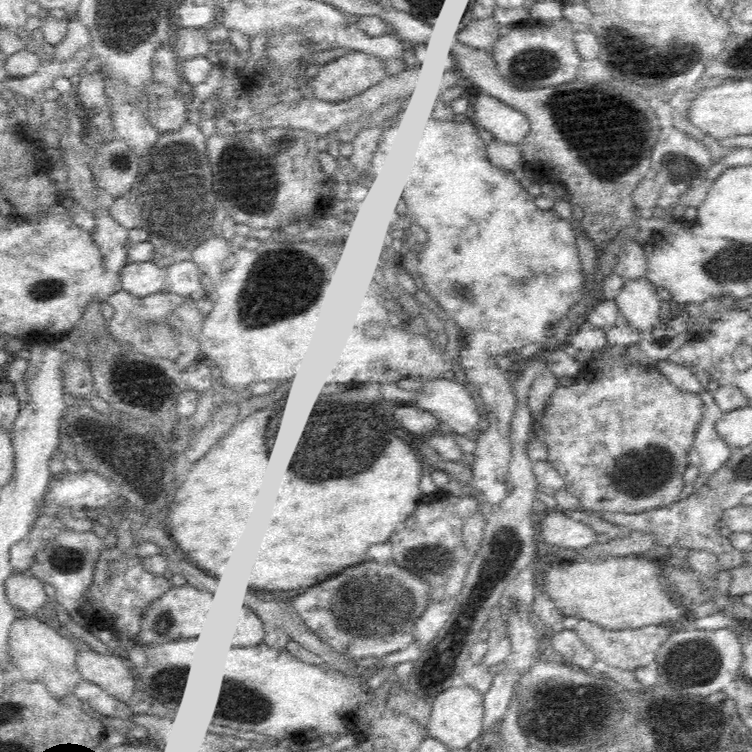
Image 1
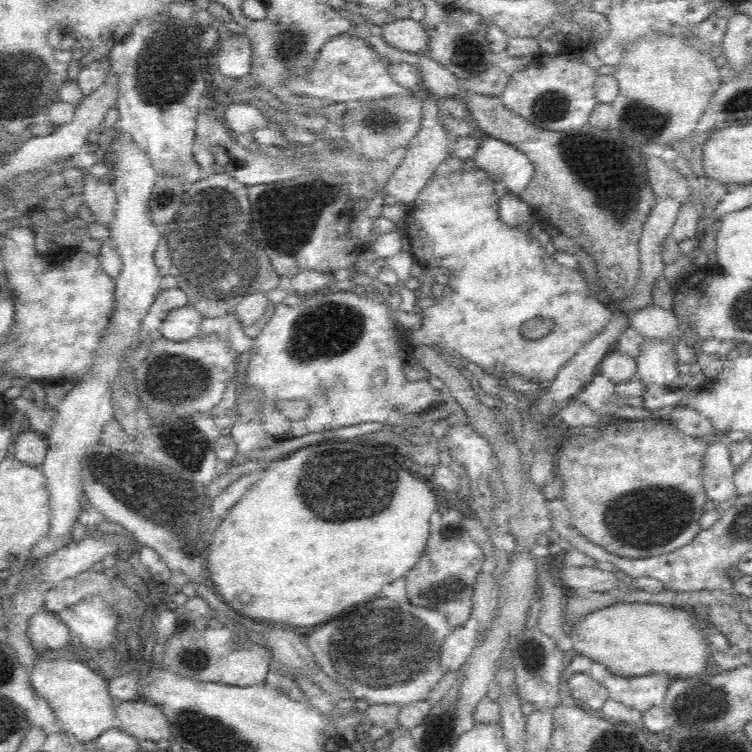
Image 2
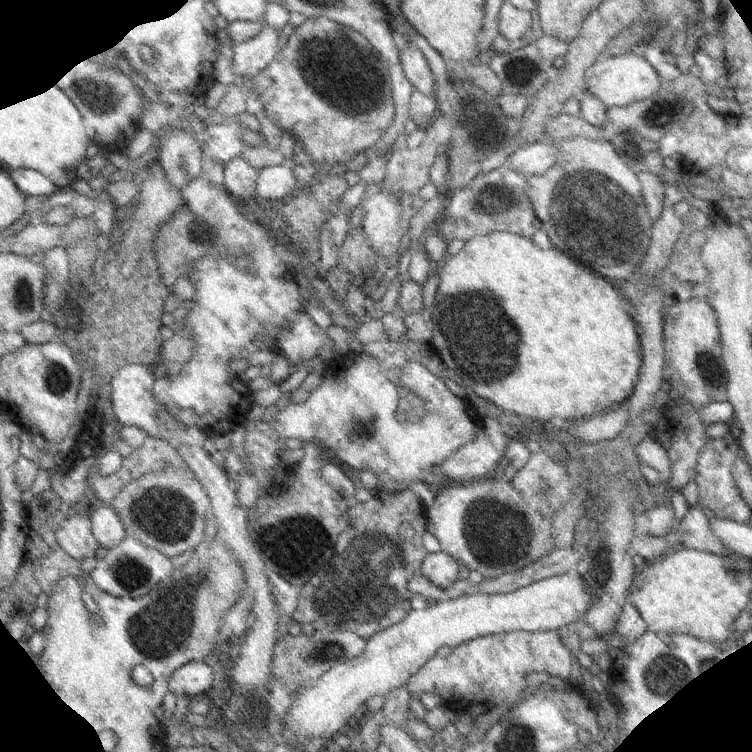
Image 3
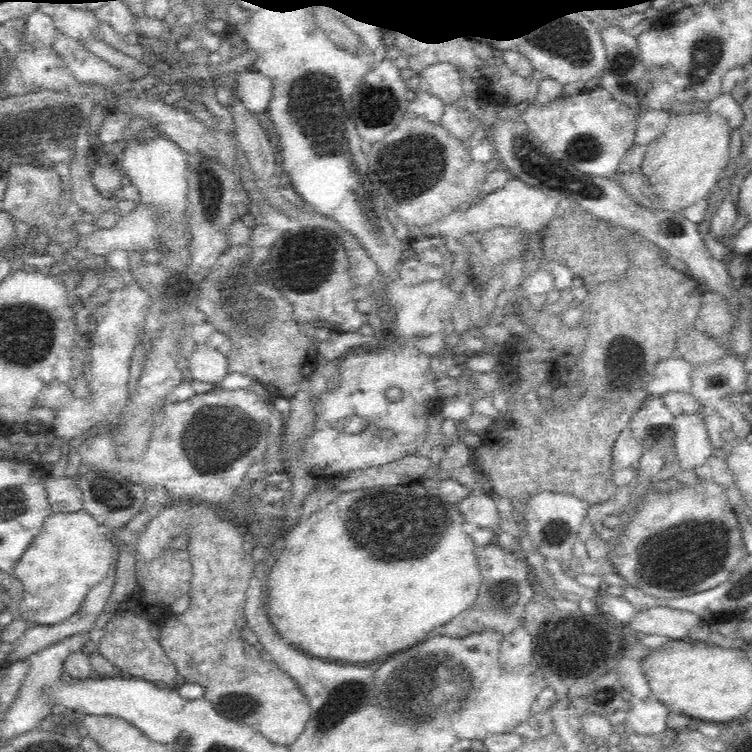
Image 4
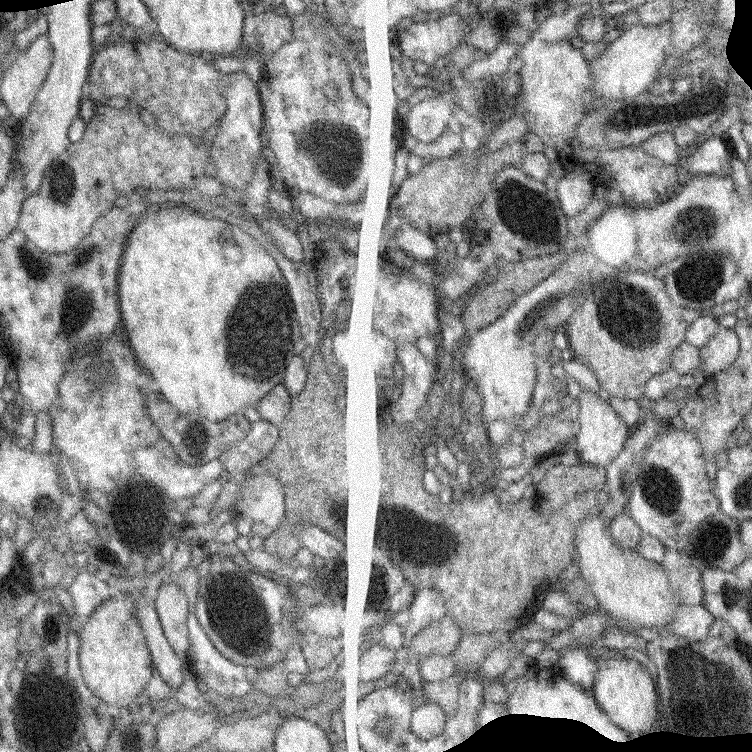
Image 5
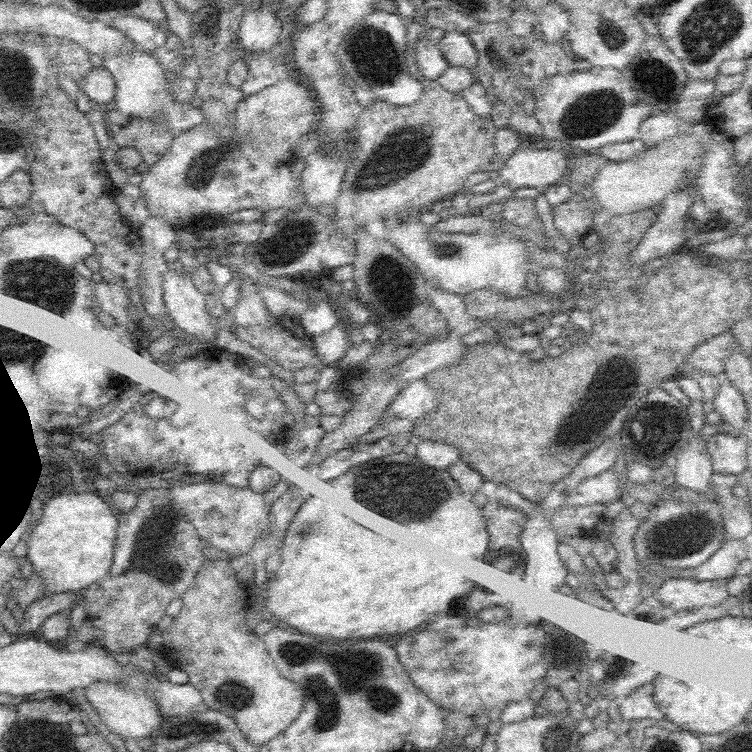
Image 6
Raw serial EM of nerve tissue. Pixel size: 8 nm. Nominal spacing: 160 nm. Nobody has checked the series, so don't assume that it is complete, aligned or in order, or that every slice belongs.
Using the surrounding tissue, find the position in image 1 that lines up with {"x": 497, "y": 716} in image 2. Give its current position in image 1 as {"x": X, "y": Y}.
{"x": 482, "y": 672}

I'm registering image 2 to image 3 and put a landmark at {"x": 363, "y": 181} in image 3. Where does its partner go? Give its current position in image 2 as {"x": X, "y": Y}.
{"x": 545, "y": 475}

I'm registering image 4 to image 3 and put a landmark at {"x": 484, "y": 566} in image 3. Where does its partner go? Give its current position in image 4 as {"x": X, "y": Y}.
{"x": 194, "y": 406}

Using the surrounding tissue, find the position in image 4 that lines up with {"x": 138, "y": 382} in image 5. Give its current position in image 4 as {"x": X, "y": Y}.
{"x": 443, "y": 643}

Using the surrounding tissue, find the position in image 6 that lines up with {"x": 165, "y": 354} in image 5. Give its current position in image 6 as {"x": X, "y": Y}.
{"x": 408, "y": 600}

